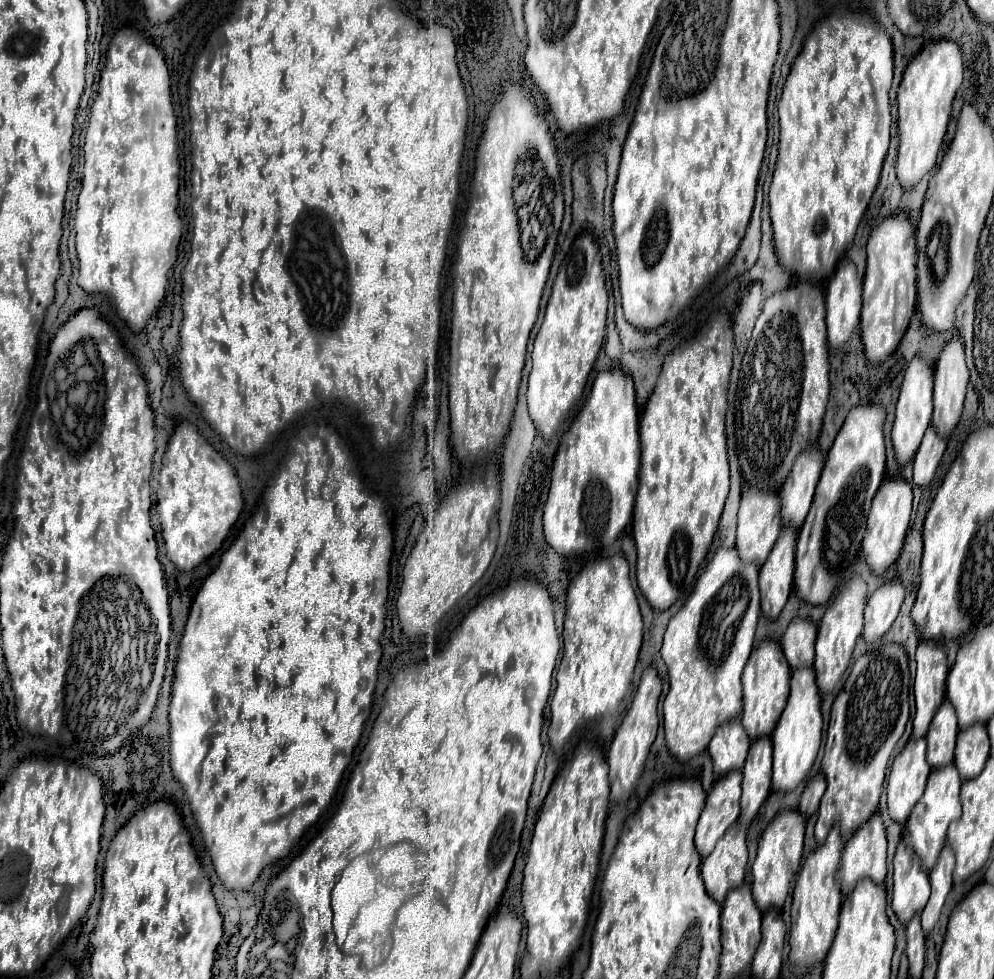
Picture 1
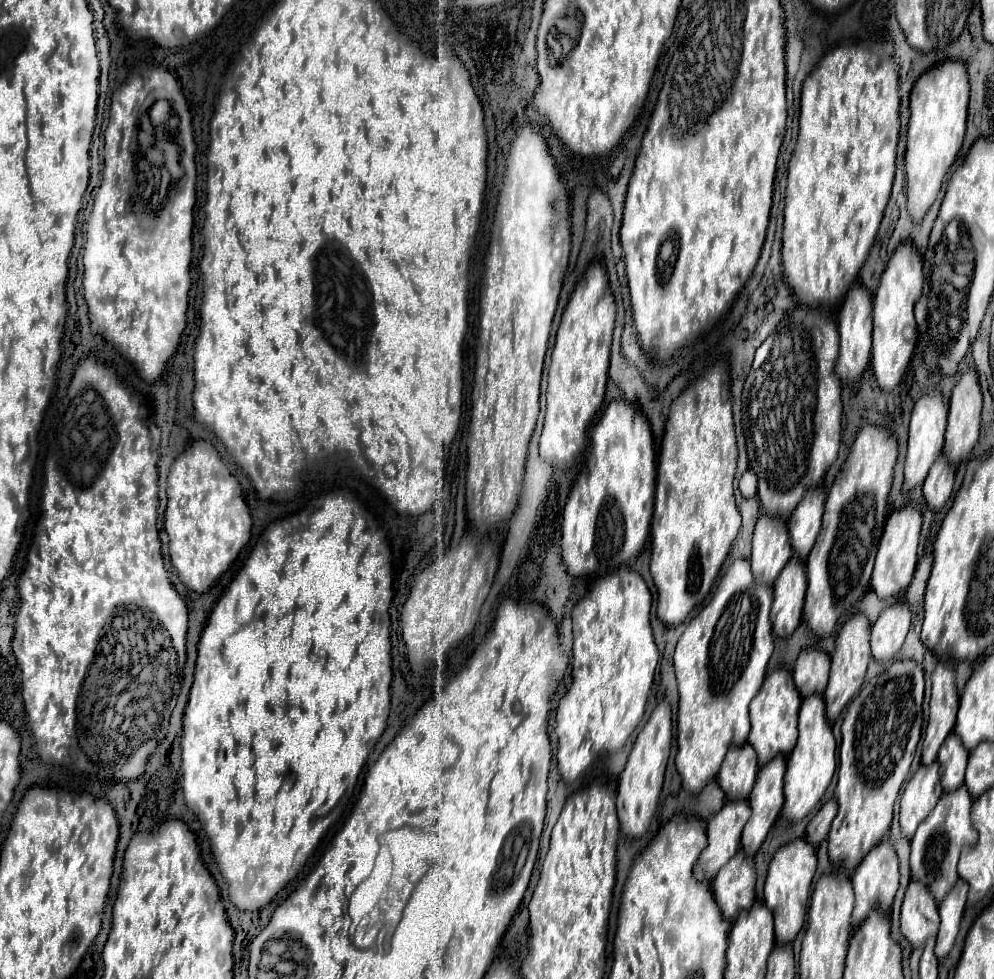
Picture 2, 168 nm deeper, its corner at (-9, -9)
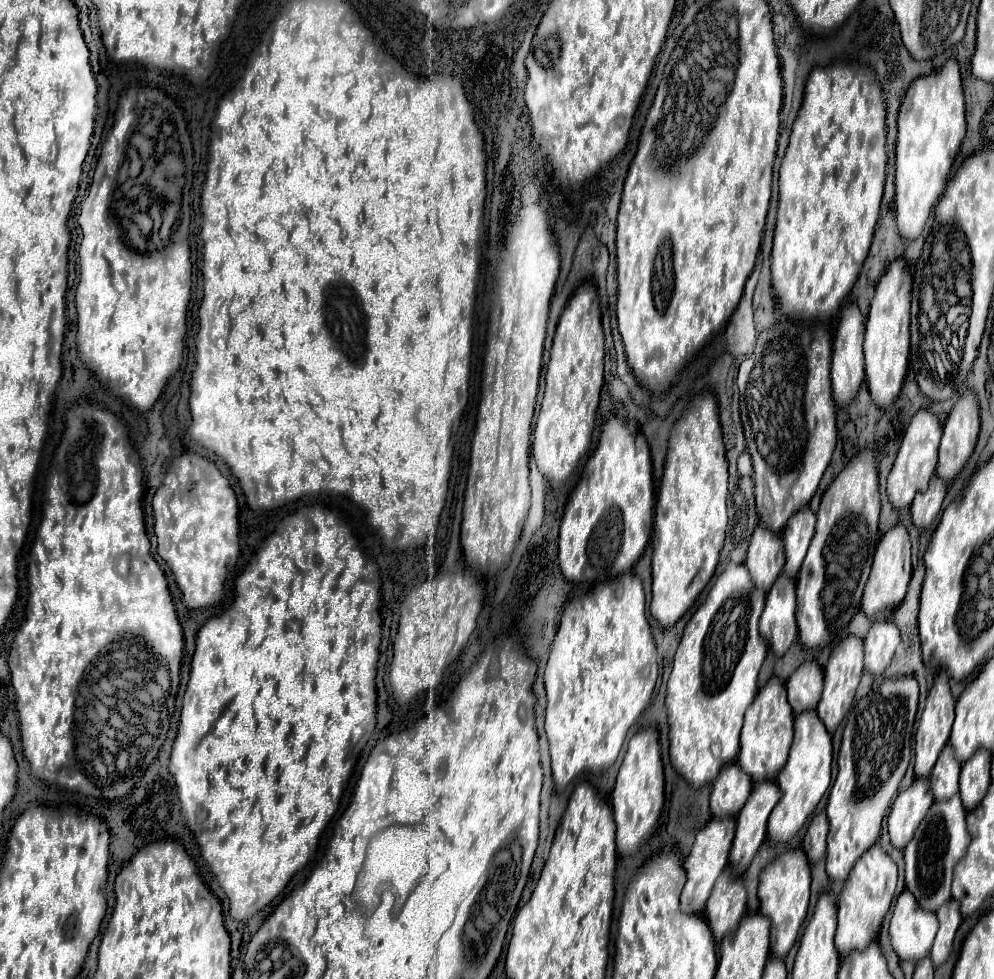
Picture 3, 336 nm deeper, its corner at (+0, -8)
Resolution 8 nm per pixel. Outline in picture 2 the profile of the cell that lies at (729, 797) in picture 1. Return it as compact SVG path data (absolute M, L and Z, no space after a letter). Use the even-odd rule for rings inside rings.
M726 801L724 807L712 819L708 819L708 823L706 823L708 845L706 845L706 849L702 851L702 855L698 857L698 861L694 865L694 877L698 881L702 881L702 879L712 881L716 877L716 873L720 871L720 867L726 865L738 853L738 849L740 849L740 835L742 835L742 829L744 829L748 817L750 817L748 801Z

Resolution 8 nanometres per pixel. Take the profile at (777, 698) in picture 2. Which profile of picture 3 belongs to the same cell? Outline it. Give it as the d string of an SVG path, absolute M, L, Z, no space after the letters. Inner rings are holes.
M773 676L769 682L759 688L753 704L745 712L745 722L741 730L741 750L739 750L739 764L743 764L745 772L751 776L753 782L759 780L775 780L783 764L787 762L787 754L793 740L793 712L787 704L787 690L785 684Z

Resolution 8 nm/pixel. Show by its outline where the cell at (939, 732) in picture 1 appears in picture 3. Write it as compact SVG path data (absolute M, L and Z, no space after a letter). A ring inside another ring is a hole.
M947 744L929 776L935 800L947 800L959 792L959 768L961 762L955 758L955 750L951 748L951 744Z

